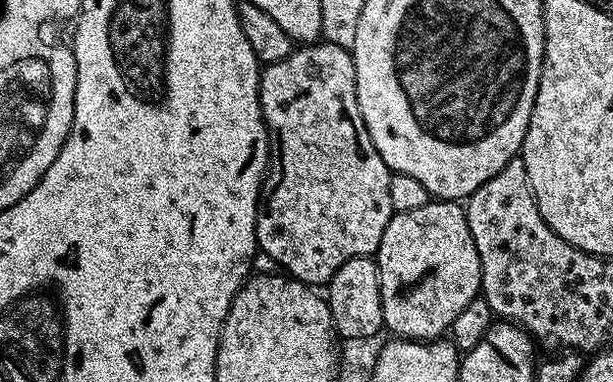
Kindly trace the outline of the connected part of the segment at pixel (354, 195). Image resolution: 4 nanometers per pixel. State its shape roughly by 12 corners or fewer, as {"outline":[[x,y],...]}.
{"outline":[[325,40],[262,70],[258,249],[318,288],[377,255],[392,171]]}

